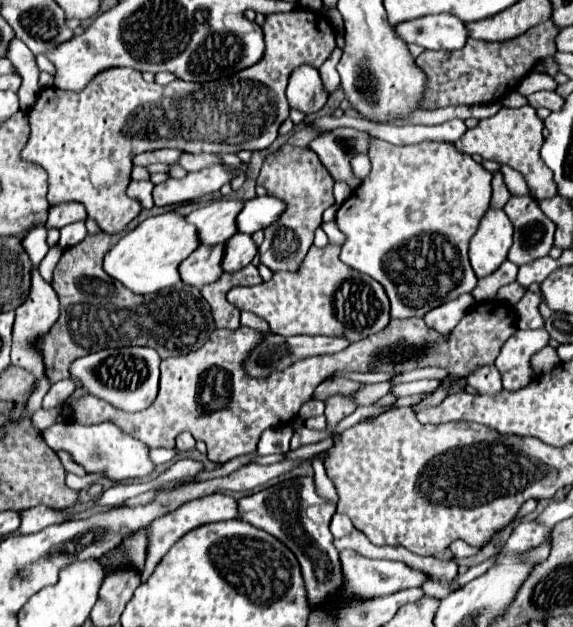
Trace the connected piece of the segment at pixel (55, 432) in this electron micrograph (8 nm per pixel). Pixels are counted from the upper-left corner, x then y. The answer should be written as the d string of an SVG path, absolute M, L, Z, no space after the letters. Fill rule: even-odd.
M73 421L55 423L43 431L43 439L55 451L59 449L69 451L73 459L85 467L87 473L105 473L105 477L113 481L123 481L129 477L145 477L155 467L147 457L147 447L135 437L121 433L113 423L101 423L91 427L81 427Z

